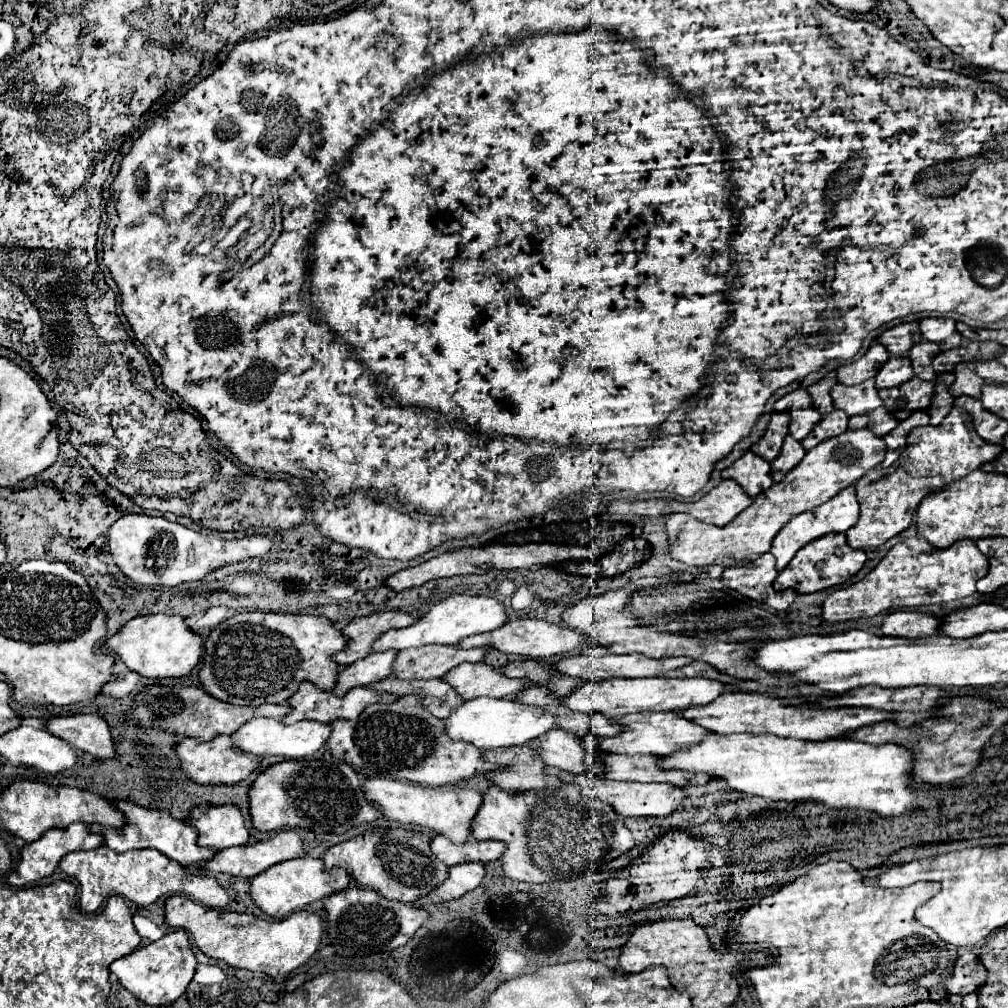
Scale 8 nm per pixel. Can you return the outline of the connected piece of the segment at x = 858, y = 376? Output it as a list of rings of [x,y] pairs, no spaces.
[[[873,341],[869,351],[855,363],[851,365],[841,365],[837,369],[837,377],[839,377],[839,383],[843,385],[859,385],[871,377],[877,375],[877,369],[881,369],[881,365],[885,365],[885,361],[889,361],[889,353],[887,349],[879,343],[879,341]]]

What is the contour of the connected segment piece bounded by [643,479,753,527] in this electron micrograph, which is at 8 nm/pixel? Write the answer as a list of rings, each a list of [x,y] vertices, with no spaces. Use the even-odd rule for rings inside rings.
[[[723,479],[715,489],[711,489],[703,499],[697,503],[679,503],[669,501],[669,505],[663,499],[657,499],[657,507],[653,501],[649,501],[649,511],[645,509],[643,515],[651,517],[651,513],[667,515],[667,513],[689,513],[695,519],[703,523],[711,523],[717,527],[723,527],[731,523],[741,511],[745,511],[753,503],[753,497],[749,497],[741,485],[737,485],[731,479]]]

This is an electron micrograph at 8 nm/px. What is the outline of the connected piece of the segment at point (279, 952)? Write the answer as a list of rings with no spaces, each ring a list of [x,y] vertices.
[[[185,895],[167,897],[165,923],[169,927],[185,929],[193,937],[195,945],[207,957],[219,959],[235,969],[265,973],[277,983],[283,983],[293,969],[307,963],[307,959],[319,949],[323,935],[321,917],[315,913],[299,911],[281,921],[265,921],[249,913],[229,913],[209,909]]]

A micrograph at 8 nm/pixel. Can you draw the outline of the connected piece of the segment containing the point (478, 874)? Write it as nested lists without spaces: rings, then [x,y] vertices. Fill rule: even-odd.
[[[481,863],[455,865],[449,869],[449,877],[437,889],[433,889],[433,893],[429,893],[427,897],[421,897],[421,901],[415,901],[413,905],[423,907],[425,903],[443,903],[443,901],[457,899],[467,891],[473,891],[475,887],[479,887],[483,877],[485,877],[485,867]]]

